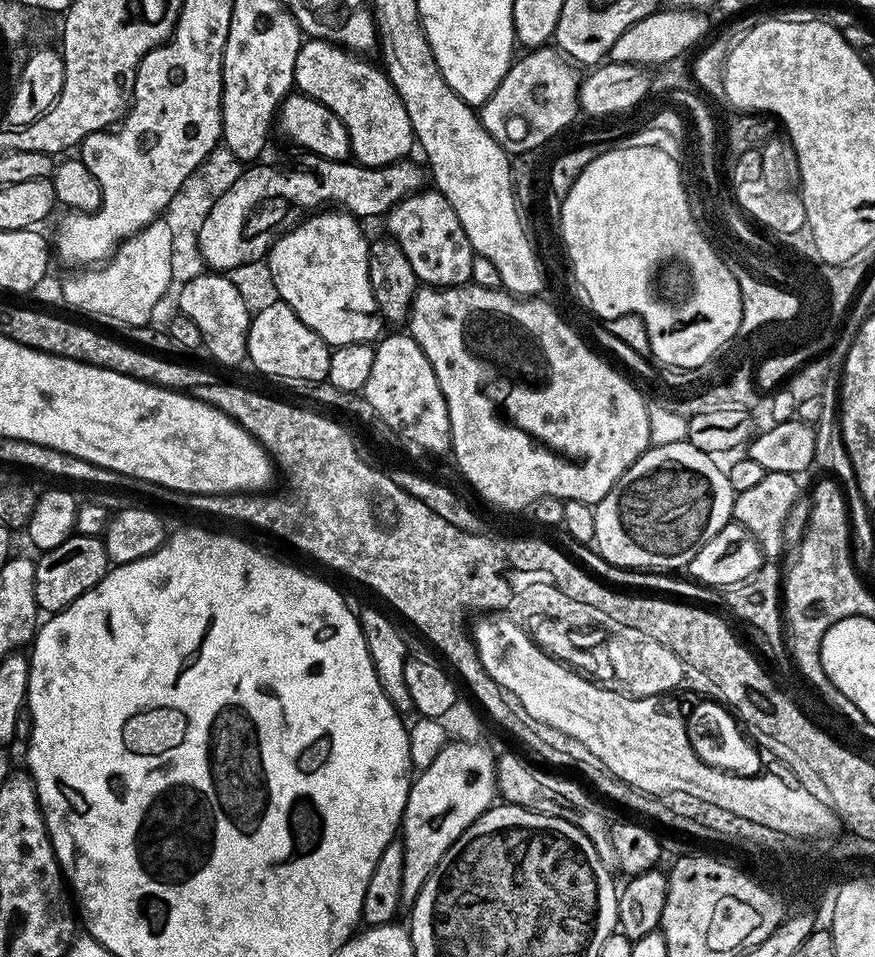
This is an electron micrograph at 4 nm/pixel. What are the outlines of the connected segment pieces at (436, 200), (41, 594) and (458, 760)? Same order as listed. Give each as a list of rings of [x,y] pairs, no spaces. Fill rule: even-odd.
[[[425,190],[415,196],[407,196],[387,213],[387,235],[396,240],[402,250],[411,258],[414,274],[421,285],[433,288],[457,288],[472,278],[472,257],[470,238],[454,214],[454,206],[446,202],[442,193]]]
[[[73,534],[62,542],[62,546],[54,546],[54,550],[39,553],[34,570],[34,598],[36,607],[41,613],[60,612],[70,602],[82,598],[86,590],[90,590],[106,575],[110,561],[106,554],[103,539],[98,536],[82,536]]]
[[[470,741],[449,742],[445,745],[441,753],[438,754],[434,762],[430,766],[419,773],[413,779],[412,789],[408,792],[408,801],[404,807],[404,819],[402,821],[402,843],[404,845],[404,865],[402,866],[402,894],[400,895],[401,905],[411,906],[416,903],[418,894],[422,890],[422,886],[426,886],[426,878],[430,878],[432,868],[438,866],[438,862],[442,858],[442,854],[446,854],[446,850],[450,850],[450,846],[454,846],[454,842],[464,833],[468,827],[470,827],[483,812],[488,811],[489,808],[493,807],[494,801],[497,799],[498,793],[496,790],[496,756],[494,752],[491,752],[488,748],[483,748],[483,743],[477,742],[472,743]]]

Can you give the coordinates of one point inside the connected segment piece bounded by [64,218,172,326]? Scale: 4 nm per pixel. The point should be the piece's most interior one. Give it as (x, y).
(127, 287)

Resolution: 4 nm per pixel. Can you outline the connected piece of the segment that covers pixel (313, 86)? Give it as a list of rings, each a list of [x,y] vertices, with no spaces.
[[[305,39],[298,58],[294,58],[295,87],[303,95],[322,102],[346,126],[355,163],[365,164],[367,168],[395,164],[414,148],[410,114],[406,114],[406,106],[402,106],[402,98],[388,80],[387,72],[377,65],[376,68],[363,55],[329,40]]]

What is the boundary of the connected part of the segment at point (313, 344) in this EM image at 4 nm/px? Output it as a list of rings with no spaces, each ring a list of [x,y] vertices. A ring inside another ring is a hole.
[[[283,302],[268,304],[260,313],[252,316],[252,325],[248,327],[247,359],[264,376],[277,376],[280,380],[320,380],[327,381],[328,367],[332,357],[330,345],[290,306]]]

